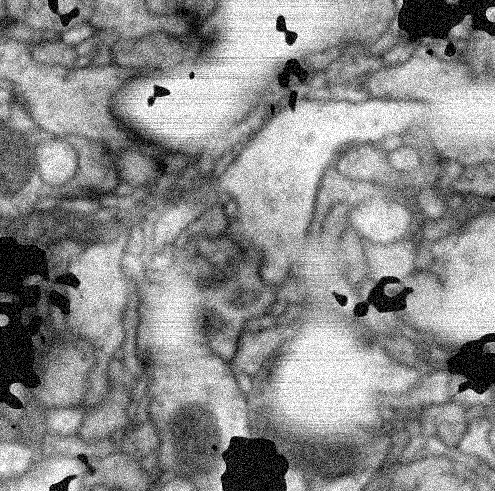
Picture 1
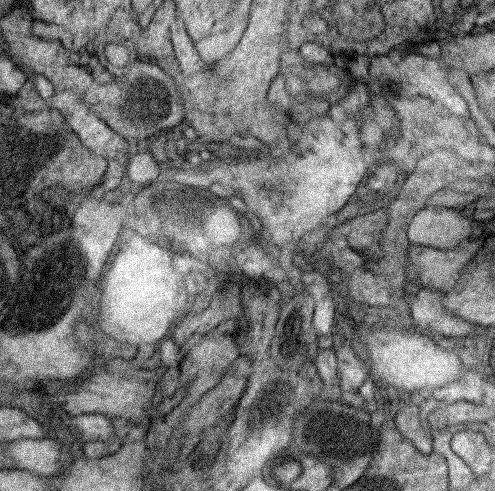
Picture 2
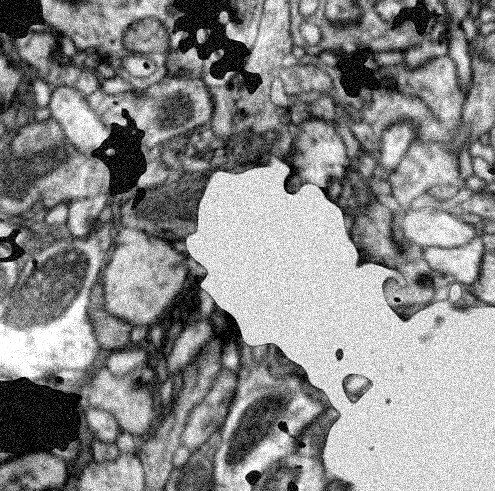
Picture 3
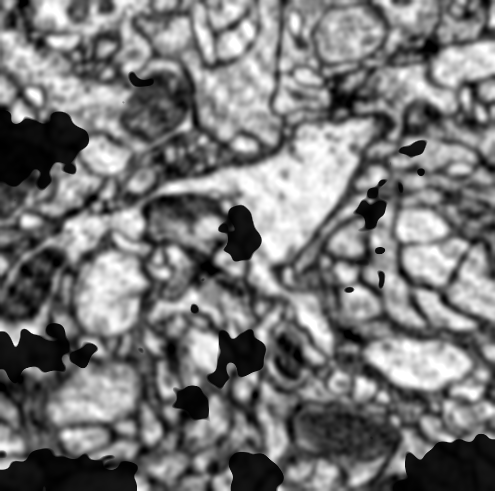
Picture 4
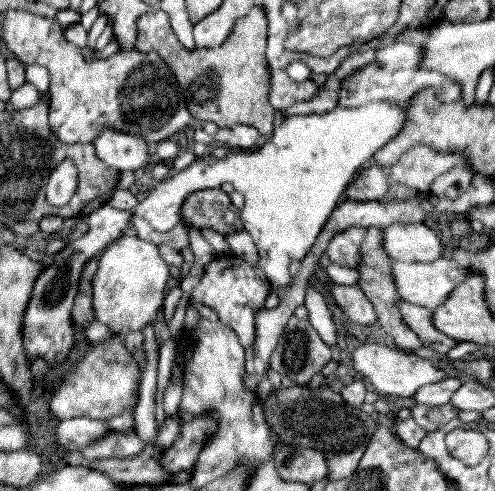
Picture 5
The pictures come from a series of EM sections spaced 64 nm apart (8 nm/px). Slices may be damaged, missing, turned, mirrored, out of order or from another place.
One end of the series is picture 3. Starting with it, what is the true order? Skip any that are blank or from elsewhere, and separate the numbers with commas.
3, 2, 4, 5, 1

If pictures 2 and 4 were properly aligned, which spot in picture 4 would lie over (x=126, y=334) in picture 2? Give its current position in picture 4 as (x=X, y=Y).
(x=104, y=321)

